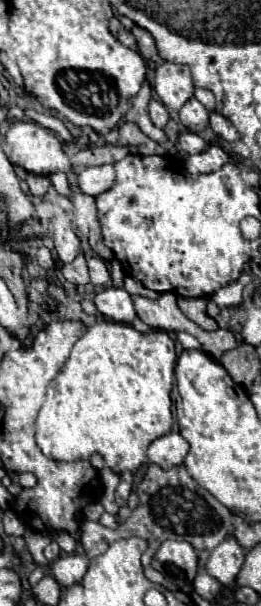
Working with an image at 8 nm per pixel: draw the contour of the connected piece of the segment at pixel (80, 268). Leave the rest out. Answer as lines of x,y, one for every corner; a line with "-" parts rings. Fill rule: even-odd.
79,252
73,262
63,266
63,276
77,286
85,286
89,282
89,272
87,272
87,262
83,252

